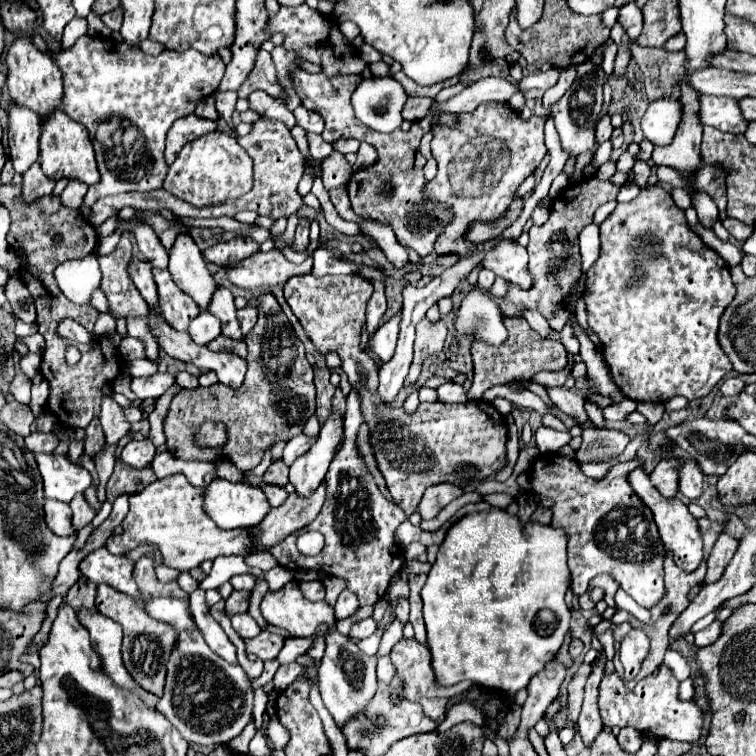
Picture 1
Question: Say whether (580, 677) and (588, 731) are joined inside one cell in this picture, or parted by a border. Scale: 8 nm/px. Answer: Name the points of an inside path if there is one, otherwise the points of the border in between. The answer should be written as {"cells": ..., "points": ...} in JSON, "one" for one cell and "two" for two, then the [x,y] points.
{"cells":"two","points":[[577,723],[582,708],[582,703],[584,700],[584,689],[587,680],[589,679],[591,672],[593,671],[593,663]]}

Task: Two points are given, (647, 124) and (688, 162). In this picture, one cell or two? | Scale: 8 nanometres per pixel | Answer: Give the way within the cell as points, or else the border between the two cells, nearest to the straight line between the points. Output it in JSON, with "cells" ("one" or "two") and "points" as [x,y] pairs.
{"cells":"two","points":[[654,147],[671,144],[681,125],[684,108],[679,97],[676,95]]}

